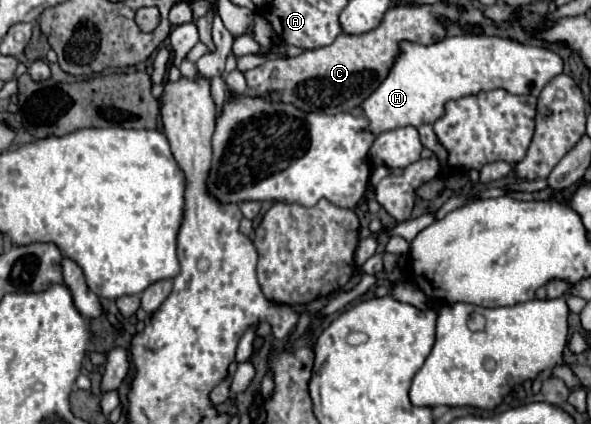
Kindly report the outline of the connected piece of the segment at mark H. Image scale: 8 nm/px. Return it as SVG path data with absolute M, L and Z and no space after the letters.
M463 35L463 37L445 37L433 45L417 45L417 43L401 43L401 55L397 57L393 69L387 79L371 93L371 97L363 103L365 117L369 119L371 133L383 133L405 125L425 125L435 123L443 115L443 107L451 99L461 99L465 95L475 95L479 91L489 89L505 89L513 95L539 95L541 89L557 75L563 73L561 55L553 53L545 47L523 45L503 37L485 37L485 35Z

